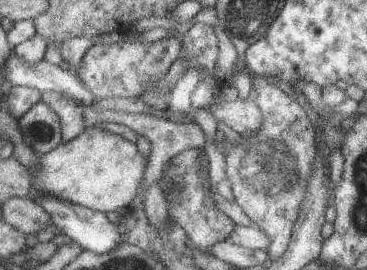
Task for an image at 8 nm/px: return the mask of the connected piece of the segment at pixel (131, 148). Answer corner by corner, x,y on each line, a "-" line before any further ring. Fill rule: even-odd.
97,126
88,127
74,141
63,143
40,157
44,173
36,171
33,175
34,192
40,189
42,193
105,214
116,212
128,208
139,195
147,163
148,158
138,149
137,143

